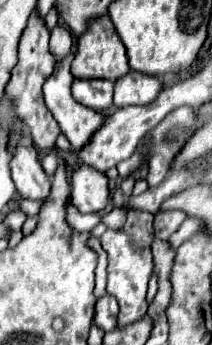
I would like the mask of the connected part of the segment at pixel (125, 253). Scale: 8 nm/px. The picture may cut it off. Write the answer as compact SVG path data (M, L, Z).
M106 230L100 240L102 240L102 248L108 254L108 286L106 286L106 292L110 296L114 296L120 304L118 326L132 324L138 318L142 318L148 310L146 290L148 290L148 282L152 278L152 268L154 268L154 264L150 264L150 248L148 246L146 248L134 246L132 238L124 232Z

